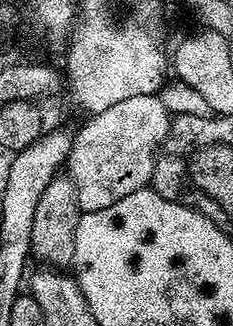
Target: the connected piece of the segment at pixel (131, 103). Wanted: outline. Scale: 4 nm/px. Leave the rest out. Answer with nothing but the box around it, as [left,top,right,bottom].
[67,95,171,212]

